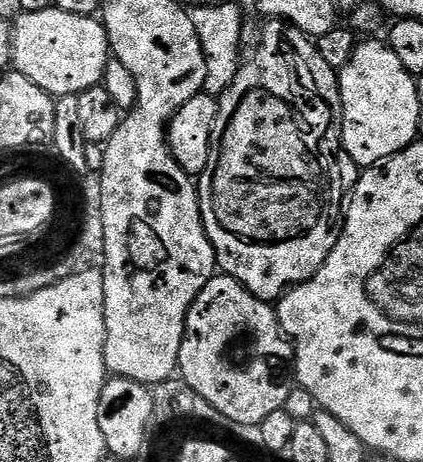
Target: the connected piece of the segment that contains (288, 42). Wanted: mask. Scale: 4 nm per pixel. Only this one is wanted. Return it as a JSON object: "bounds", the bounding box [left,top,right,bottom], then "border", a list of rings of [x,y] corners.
{"bounds":[197,18,351,304],"border":[[[270,18],[268,22],[262,26],[261,29],[261,43],[252,52],[253,55],[242,62],[241,67],[238,69],[238,75],[234,81],[231,82],[230,87],[223,92],[217,99],[217,116],[215,117],[215,125],[211,133],[211,149],[207,157],[207,165],[205,172],[200,175],[199,182],[197,183],[197,195],[201,198],[201,220],[205,226],[207,237],[211,241],[211,245],[217,251],[217,266],[226,275],[230,275],[235,281],[242,283],[246,289],[255,297],[259,297],[267,304],[276,304],[277,300],[285,294],[291,287],[298,287],[303,281],[307,281],[311,277],[315,277],[315,273],[319,273],[319,269],[323,265],[323,261],[327,261],[327,257],[331,257],[331,249],[335,249],[335,245],[341,236],[341,229],[343,226],[343,208],[347,203],[347,187],[345,191],[345,170],[351,167],[351,160],[345,153],[345,146],[341,144],[341,85],[339,82],[338,72],[331,66],[327,65],[327,61],[323,61],[323,57],[319,53],[316,42],[310,36],[301,32],[298,27],[294,27],[292,23],[287,23],[283,19]]]}

